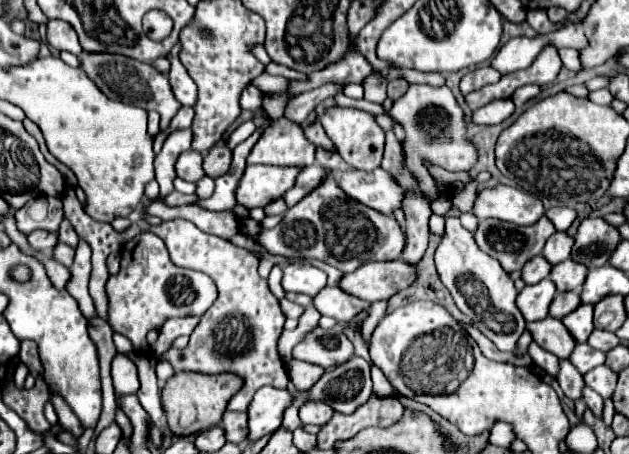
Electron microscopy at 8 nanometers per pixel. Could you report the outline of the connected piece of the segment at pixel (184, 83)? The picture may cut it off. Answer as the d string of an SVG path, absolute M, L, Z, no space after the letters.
M176 44L172 48L172 54L168 56L168 60L172 62L172 68L168 72L168 80L170 80L170 86L172 86L174 96L178 98L178 102L184 104L184 106L194 106L194 102L196 102L196 84L188 76L186 68L180 64L178 50L180 50L180 46Z

